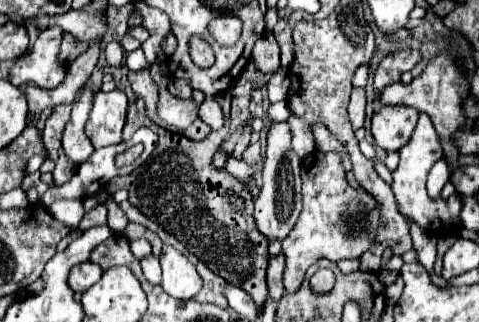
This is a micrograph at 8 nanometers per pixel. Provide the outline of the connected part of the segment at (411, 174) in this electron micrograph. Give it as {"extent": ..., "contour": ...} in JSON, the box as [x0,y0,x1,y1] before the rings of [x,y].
{"extent":[392,112,460,230],"contour":[[[420,112],[412,140],[400,150],[400,164],[392,172],[392,190],[396,194],[398,210],[406,218],[412,218],[424,230],[430,230],[434,222],[442,222],[444,226],[454,226],[458,222],[458,214],[460,214],[460,198],[458,196],[452,196],[448,200],[442,200],[442,198],[430,200],[426,194],[426,176],[442,156],[444,156],[444,152],[442,152],[442,146],[438,142],[438,134],[430,122],[430,116]]]}

